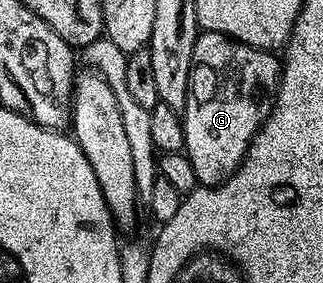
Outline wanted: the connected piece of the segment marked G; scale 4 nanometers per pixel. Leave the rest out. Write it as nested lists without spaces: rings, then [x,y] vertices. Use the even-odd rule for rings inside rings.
[[[199,31],[188,74],[189,100],[180,113],[186,139],[184,154],[196,170],[199,185],[215,188],[238,171],[250,139],[270,117],[281,77],[282,65],[273,51],[253,48],[219,32]]]

